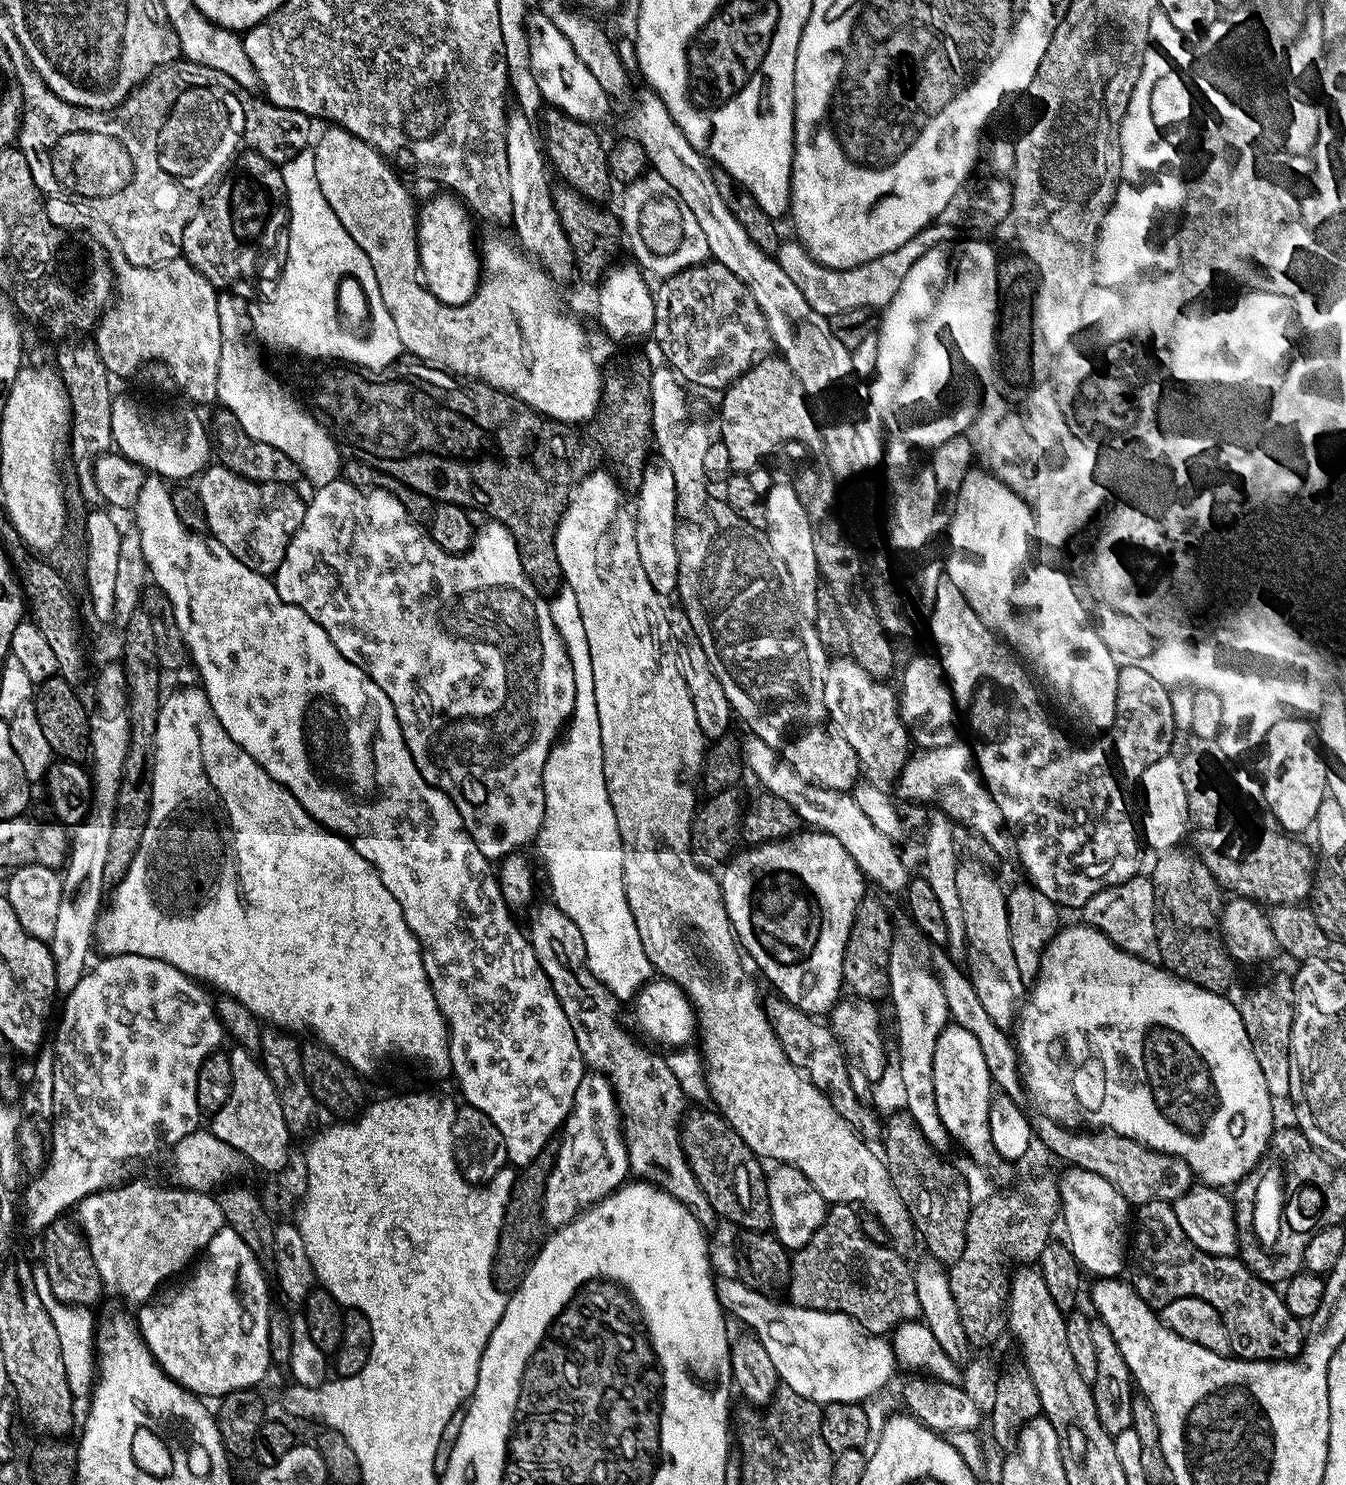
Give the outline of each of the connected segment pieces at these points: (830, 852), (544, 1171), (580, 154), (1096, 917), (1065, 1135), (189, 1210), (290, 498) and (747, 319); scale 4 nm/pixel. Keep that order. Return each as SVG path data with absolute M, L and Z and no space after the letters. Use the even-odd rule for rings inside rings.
M804 830L787 840L748 846L743 850L745 852L737 851L723 865L718 876L722 902L739 947L749 961L752 959L760 967L761 974L788 1003L813 1018L823 1017L823 1012L824 1015L831 1013L833 1005L842 996L842 958L850 938L854 914L866 896L864 873L838 838L819 830Z
M549 1142L538 1154L538 1158L523 1165L516 1173L516 1181L510 1190L510 1202L506 1202L502 1230L498 1234L498 1246L492 1259L492 1281L497 1290L502 1293L511 1294L516 1291L516 1287L523 1282L533 1258L540 1251L542 1237L546 1232L542 1207L546 1178L556 1161L556 1150L557 1145Z
M545 107L542 112L544 120L544 132L542 128L542 140L546 145L546 158L561 176L563 183L577 191L586 199L595 202L604 202L608 191L614 188L614 181L608 172L608 158L606 144L600 141L600 136L595 132L591 123L570 118L558 108Z
M1137 874L1122 882L1118 886L1110 886L1090 902L1086 902L1082 909L1083 923L1090 928L1096 928L1117 948L1129 952L1137 960L1149 962L1159 961L1158 938L1156 937L1156 899L1154 886L1147 875Z
M1044 1116L1040 1121L1035 1121L1034 1132L1040 1140L1060 1160L1065 1160L1065 1165L1090 1170L1106 1182L1110 1182L1121 1194L1128 1199L1129 1205L1139 1206L1151 1200L1176 1201L1185 1196L1193 1187L1194 1177L1190 1166L1176 1156L1165 1152L1156 1152L1136 1140L1119 1136L1117 1132L1072 1132L1059 1128L1050 1117Z
M144 1180L122 1184L82 1198L74 1209L74 1220L84 1234L105 1289L113 1288L126 1303L139 1306L203 1253L210 1238L225 1227L224 1215L216 1196L207 1192L181 1186L167 1188Z
M223 466L205 468L198 477L198 491L208 519L208 532L218 542L222 542L222 546L226 546L226 550L230 550L230 554L234 554L238 562L250 566L250 570L275 574L286 554L290 538L296 533L298 526L302 526L306 507L305 497L300 497L295 487L286 484L256 484Z
M705 262L702 264L696 264L693 268L687 268L682 270L678 274L673 276L665 276L659 281L660 289L655 289L655 306L654 306L654 318L656 319L654 340L660 343L660 352L665 356L667 363L671 365L673 369L689 385L697 384L700 388L717 388L717 390L723 390L737 380L742 373L750 370L753 364L757 360L769 355L773 351L774 345L772 343L772 335L770 334L770 326L766 322L766 318L762 314L762 310L758 306L758 302L754 302L754 298L750 294L750 290L739 280L734 274L730 274L730 270L726 270L726 266L715 262Z

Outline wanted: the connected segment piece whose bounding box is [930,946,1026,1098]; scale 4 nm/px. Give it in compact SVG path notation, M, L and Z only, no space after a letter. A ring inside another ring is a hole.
M940 946L933 947L931 950L933 952L932 960L930 958L930 967L941 984L942 993L946 996L946 1006L951 1023L962 1026L962 1030L970 1030L970 1034L974 1034L978 1046L982 1046L982 1058L986 1058L986 1070L990 1070L993 1085L1003 1095L1013 1098L1025 1095L1026 1088L1022 1083L1022 1065L1018 1050L1010 1039L1009 1033L1005 1029L999 1028L994 1022L994 1018L990 1018L990 1014L986 1014L986 1010L982 1010L982 1002L978 1002L978 994L962 975L961 969L960 972L956 969L953 957Z

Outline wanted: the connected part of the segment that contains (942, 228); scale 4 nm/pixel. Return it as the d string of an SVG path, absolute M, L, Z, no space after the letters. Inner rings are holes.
M933 222L918 234L914 234L914 238L910 238L910 242L902 242L902 246L898 246L898 250L890 250L890 254L882 254L862 266L853 268L827 268L818 263L804 249L803 244L795 238L785 239L776 249L774 258L782 266L782 270L786 270L786 274L790 274L794 286L798 286L798 290L802 290L802 298L806 298L806 302L810 302L810 306L814 306L814 310L818 310L818 314L827 317L843 316L859 313L859 308L877 308L877 310L887 308L889 302L894 298L894 294L898 294L902 282L906 282L906 274L913 268L914 262L918 262L918 258L922 258L922 254L926 254L926 250L934 250L955 241L956 234L958 232L955 227Z

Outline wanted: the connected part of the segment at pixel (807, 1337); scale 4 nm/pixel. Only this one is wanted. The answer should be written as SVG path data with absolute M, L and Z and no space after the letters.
M717 1275L715 1281L720 1307L749 1327L769 1355L779 1381L807 1400L821 1406L836 1401L861 1403L880 1391L897 1371L891 1343L885 1337L867 1335L848 1315L782 1304L765 1292L750 1290L733 1275Z

